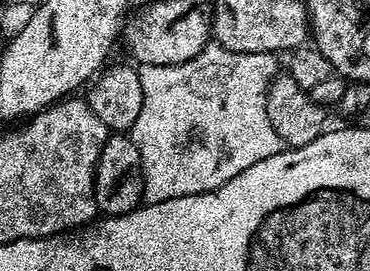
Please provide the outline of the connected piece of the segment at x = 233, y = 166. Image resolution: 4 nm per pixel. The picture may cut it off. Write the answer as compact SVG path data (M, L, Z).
M210 43L190 61L178 65L142 65L138 69L144 103L140 115L136 115L132 136L142 160L142 196L149 204L159 205L184 195L213 193L224 183L236 179L240 171L248 171L248 167L282 152L280 135L276 135L276 127L272 127L272 119L268 119L263 89L272 80L271 74L266 74L270 61L269 53L233 53L222 45Z

